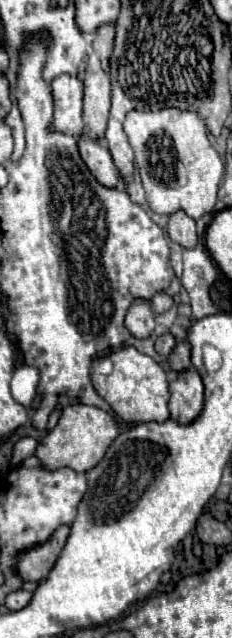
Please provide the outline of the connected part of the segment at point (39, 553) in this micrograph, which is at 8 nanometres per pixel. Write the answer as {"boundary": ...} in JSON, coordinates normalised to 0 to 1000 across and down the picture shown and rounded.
{"boundary":[[[267,824],[224,837],[224,843],[198,853],[95,865],[78,875],[86,906],[138,909],[138,912],[190,909],[216,900],[216,890],[233,890],[293,840],[302,840],[302,824]]]}

